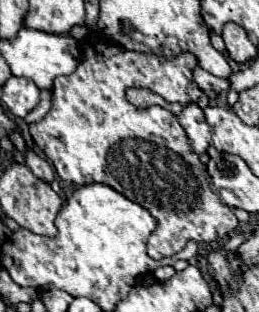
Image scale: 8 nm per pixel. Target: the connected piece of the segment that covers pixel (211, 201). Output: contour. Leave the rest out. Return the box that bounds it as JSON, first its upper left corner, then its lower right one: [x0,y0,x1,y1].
[29,33,239,259]

